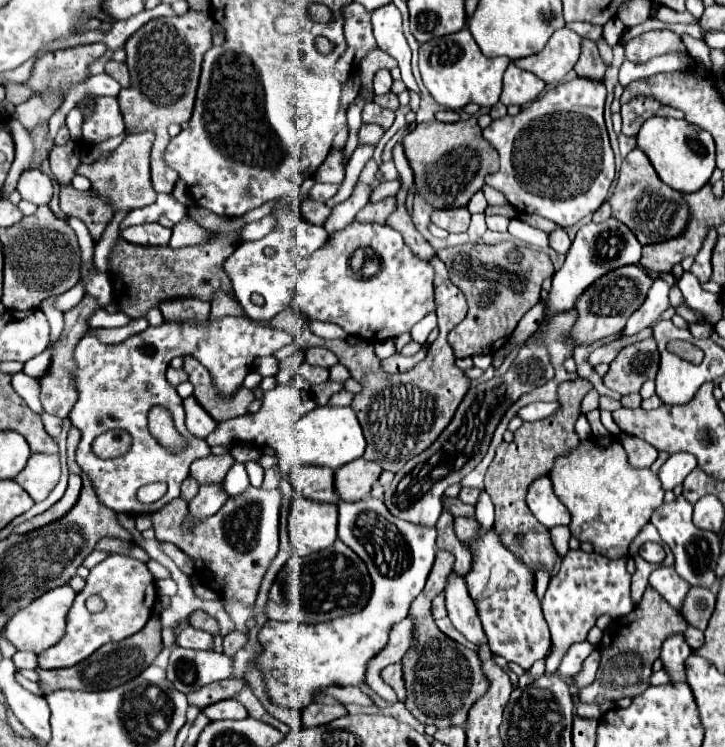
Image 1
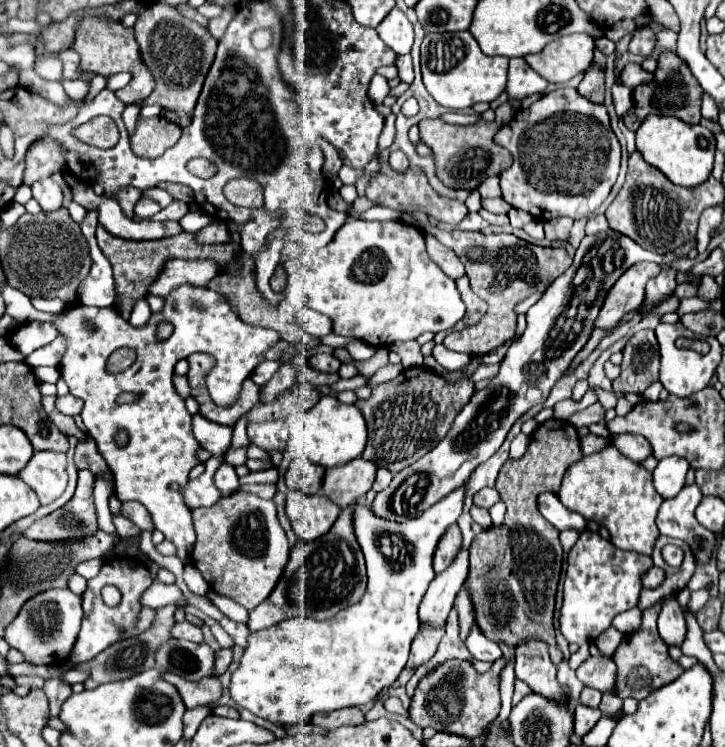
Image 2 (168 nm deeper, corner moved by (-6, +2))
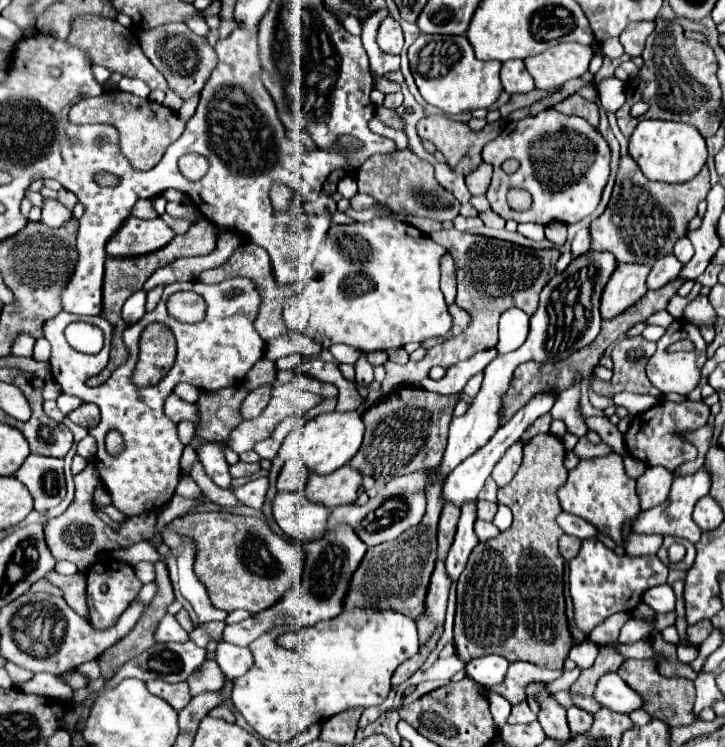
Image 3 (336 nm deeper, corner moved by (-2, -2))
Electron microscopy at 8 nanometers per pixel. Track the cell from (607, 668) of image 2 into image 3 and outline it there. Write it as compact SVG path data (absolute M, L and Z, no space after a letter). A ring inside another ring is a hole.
M605 673L603 677L599 677L593 697L601 707L619 713L629 713L643 705L641 697L633 689L629 689L627 683L617 673Z

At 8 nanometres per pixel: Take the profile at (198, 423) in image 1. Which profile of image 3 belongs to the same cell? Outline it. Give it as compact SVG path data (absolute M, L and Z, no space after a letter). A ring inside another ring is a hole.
M203 441L203 445L199 445L199 461L217 487L221 489L231 487L231 475L229 475L229 465L225 461L225 453L223 453L223 443Z

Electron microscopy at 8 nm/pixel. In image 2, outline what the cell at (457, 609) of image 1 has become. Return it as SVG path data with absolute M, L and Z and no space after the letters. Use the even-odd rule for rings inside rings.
M475 625L471 627L471 633L469 633L465 645L467 645L469 653L473 655L473 659L477 659L477 661L493 663L493 661L497 661L497 659L503 657L501 647L495 645L493 641L487 641L487 639L483 637L483 633L479 633L479 629L475 629Z

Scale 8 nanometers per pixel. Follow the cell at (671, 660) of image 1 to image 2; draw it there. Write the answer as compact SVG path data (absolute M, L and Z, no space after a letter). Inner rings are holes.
M671 595L671 597L661 597L659 603L661 603L659 635L667 645L681 645L687 633L687 625L679 601L675 599L675 595Z

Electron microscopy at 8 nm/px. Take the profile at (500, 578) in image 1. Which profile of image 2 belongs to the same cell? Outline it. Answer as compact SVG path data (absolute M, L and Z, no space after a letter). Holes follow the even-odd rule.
M539 639L527 641L515 649L515 677L531 687L533 693L549 701L567 701L567 693L561 689L555 677L557 669L547 657L547 645Z

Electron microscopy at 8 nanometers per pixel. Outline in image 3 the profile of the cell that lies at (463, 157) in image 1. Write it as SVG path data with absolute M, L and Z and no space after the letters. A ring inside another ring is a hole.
M429 115L429 117L423 117L417 123L417 133L419 133L421 139L431 141L437 147L437 151L443 153L447 165L451 169L455 169L455 173L459 173L459 175L465 177L465 175L469 175L471 171L475 171L483 163L483 159L481 159L483 145L489 143L489 141L493 141L495 137L499 137L503 133L503 127L505 127L503 121L495 121L495 123L487 123L481 131L473 133L465 123L451 121L445 115Z

